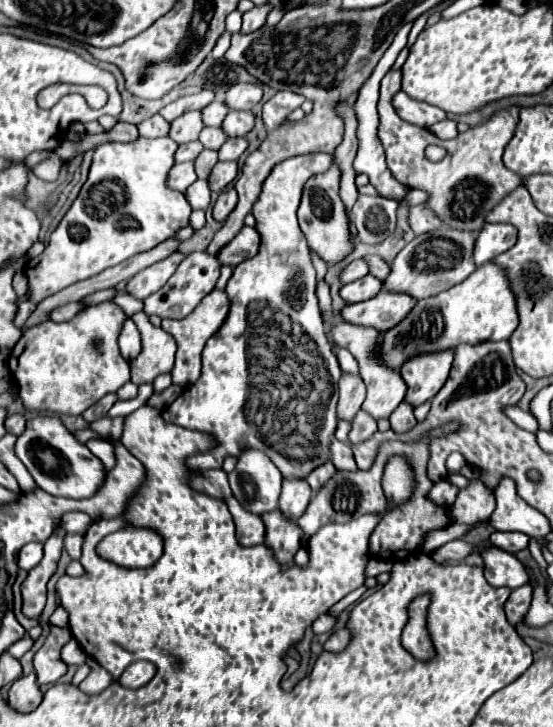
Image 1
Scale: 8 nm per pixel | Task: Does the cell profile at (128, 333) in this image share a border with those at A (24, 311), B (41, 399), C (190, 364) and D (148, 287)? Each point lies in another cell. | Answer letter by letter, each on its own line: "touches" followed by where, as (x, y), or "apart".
A: apart
B: touches (118, 343)
C: apart
D: apart

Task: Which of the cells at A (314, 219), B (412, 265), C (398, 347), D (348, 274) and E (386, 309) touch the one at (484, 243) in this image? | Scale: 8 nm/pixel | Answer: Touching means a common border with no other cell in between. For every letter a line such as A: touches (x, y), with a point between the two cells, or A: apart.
A: apart
B: touches (472, 252)
C: touches (483, 264)
D: apart
E: apart

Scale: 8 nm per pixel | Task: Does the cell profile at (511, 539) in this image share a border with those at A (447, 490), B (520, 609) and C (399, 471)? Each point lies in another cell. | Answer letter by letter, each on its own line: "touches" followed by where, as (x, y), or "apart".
A: apart
B: apart
C: apart

